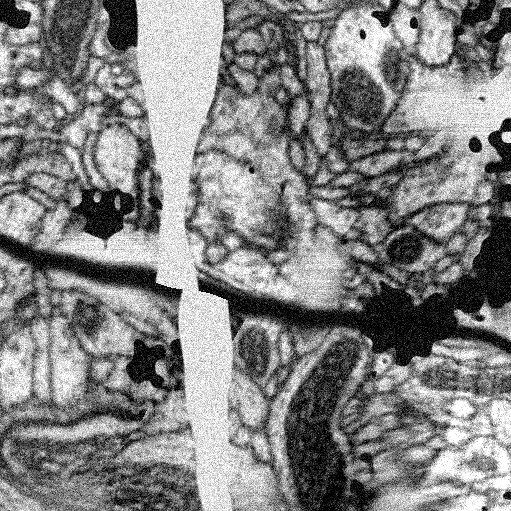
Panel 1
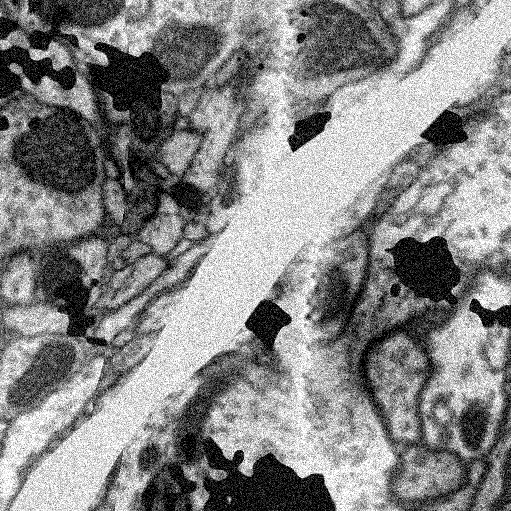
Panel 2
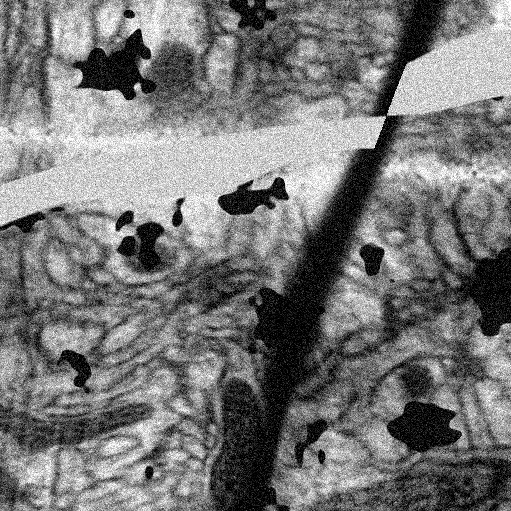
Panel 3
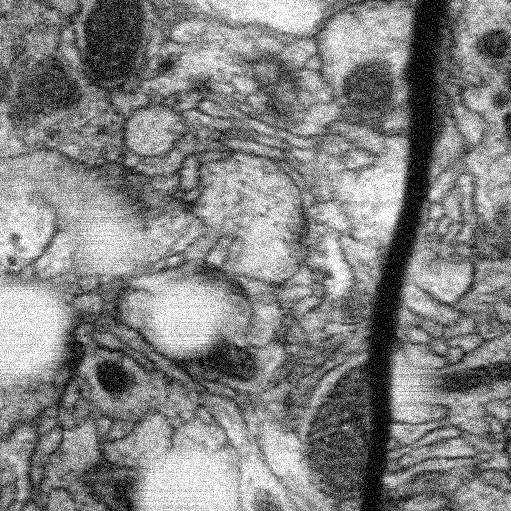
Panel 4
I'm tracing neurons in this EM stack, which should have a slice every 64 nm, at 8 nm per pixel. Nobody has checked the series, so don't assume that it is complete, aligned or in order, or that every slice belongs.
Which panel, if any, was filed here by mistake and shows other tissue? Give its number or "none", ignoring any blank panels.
2

